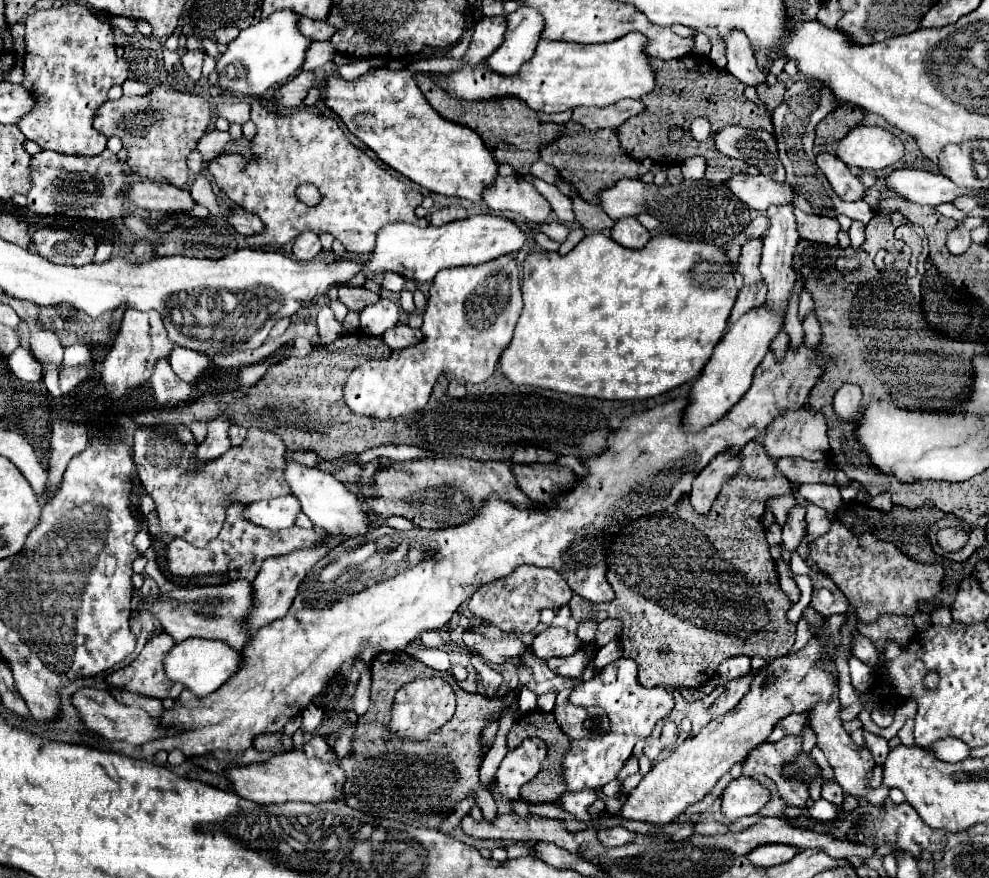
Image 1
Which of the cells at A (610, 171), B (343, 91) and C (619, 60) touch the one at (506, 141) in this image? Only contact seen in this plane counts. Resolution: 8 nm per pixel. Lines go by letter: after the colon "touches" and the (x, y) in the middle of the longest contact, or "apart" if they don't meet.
A: touches (549, 143)
B: touches (453, 121)
C: touches (480, 100)

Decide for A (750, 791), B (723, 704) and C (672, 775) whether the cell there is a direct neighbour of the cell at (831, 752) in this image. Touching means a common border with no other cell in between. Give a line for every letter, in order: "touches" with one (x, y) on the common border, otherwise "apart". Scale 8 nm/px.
A: apart
B: apart
C: touches (821, 700)

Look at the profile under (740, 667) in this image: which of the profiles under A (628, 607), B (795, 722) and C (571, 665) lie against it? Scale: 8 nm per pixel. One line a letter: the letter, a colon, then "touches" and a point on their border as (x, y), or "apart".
A: touches (729, 657)
B: apart
C: apart

